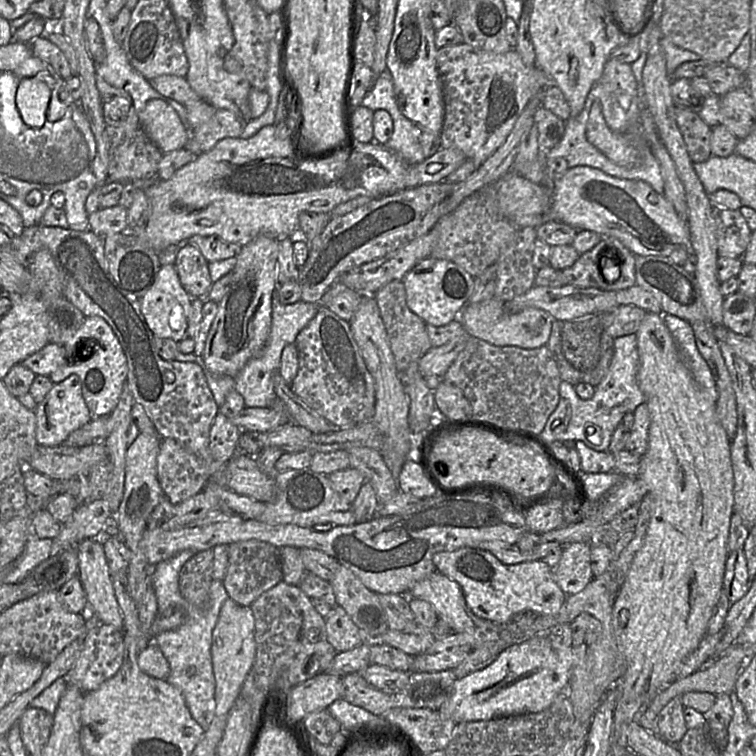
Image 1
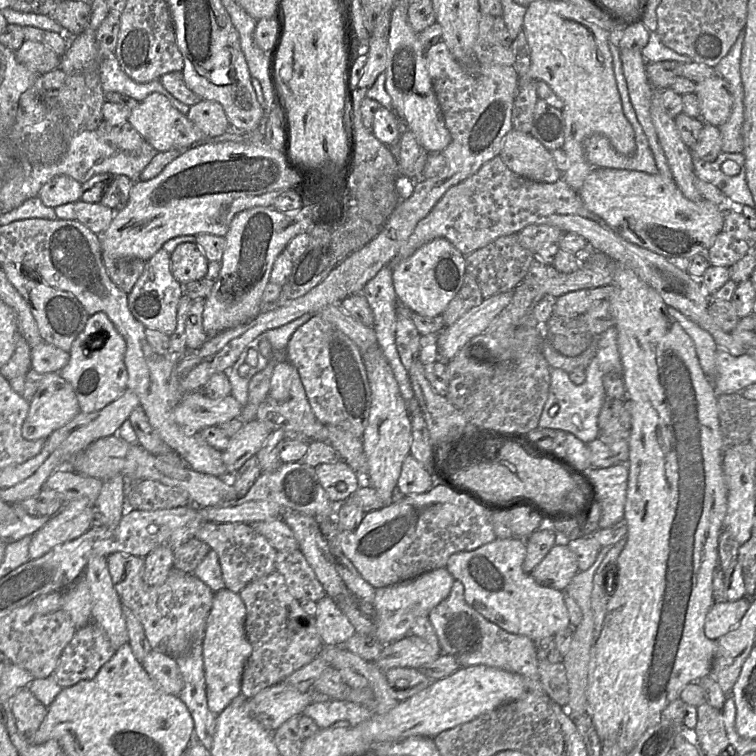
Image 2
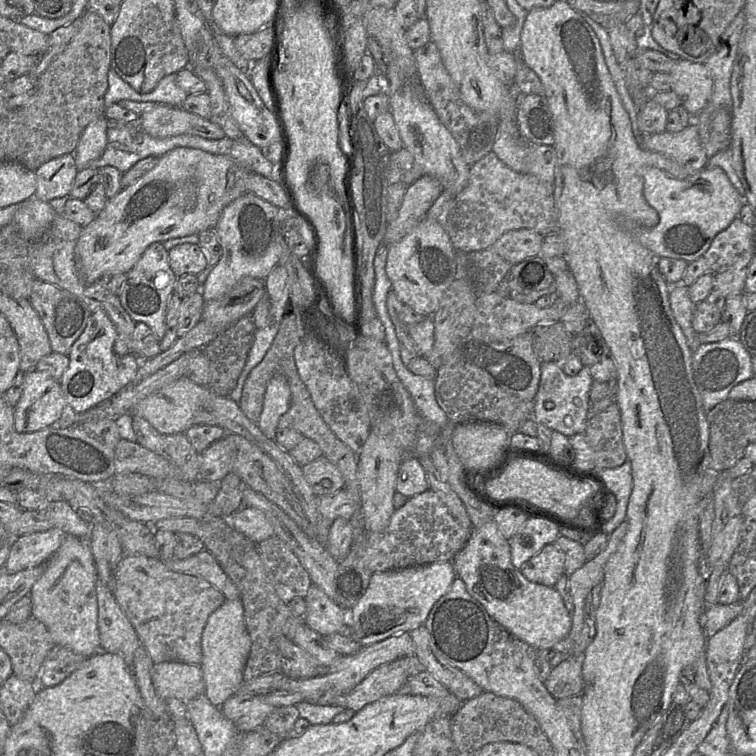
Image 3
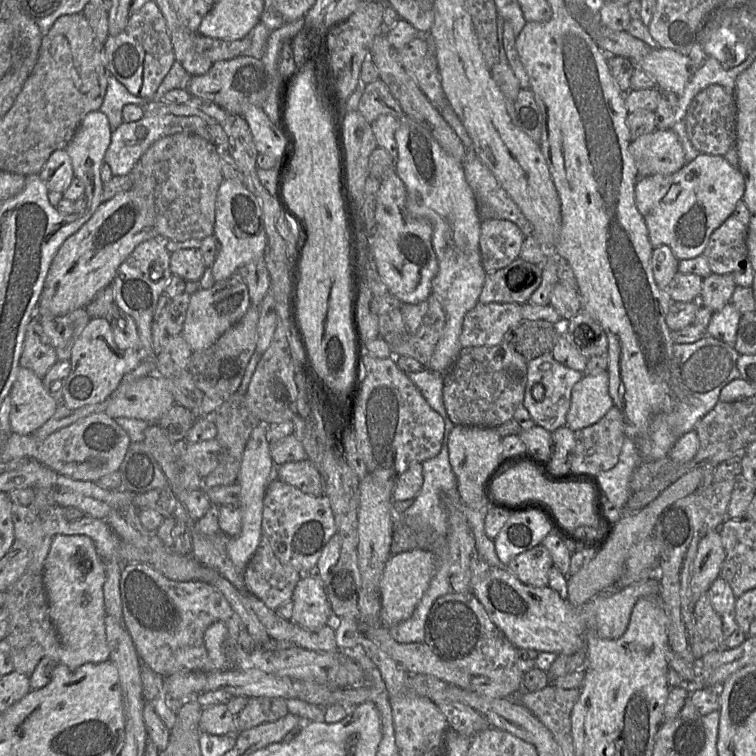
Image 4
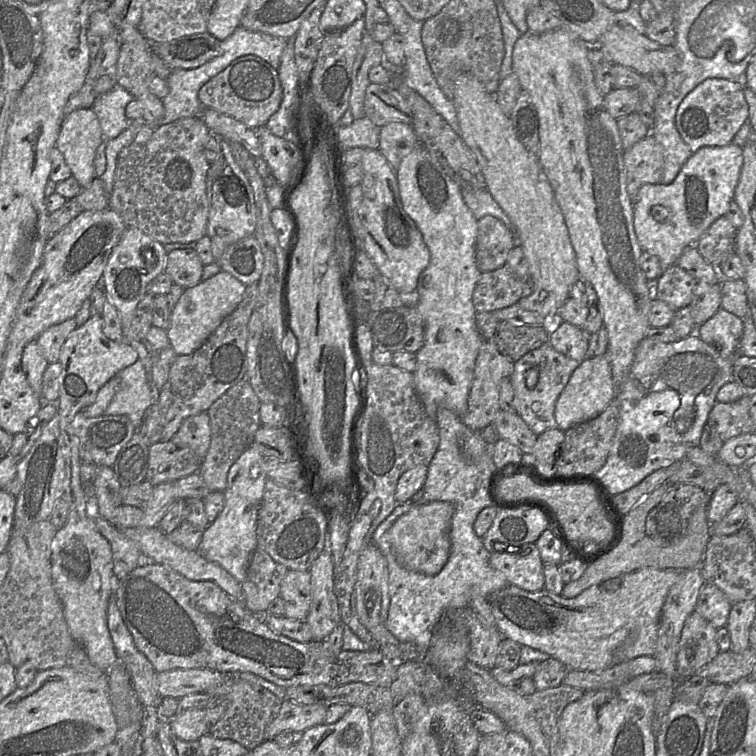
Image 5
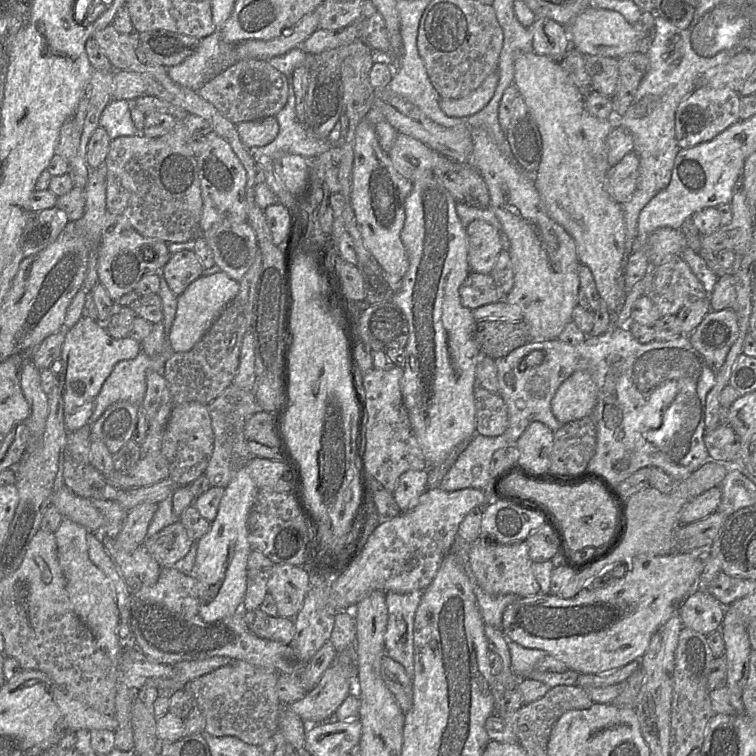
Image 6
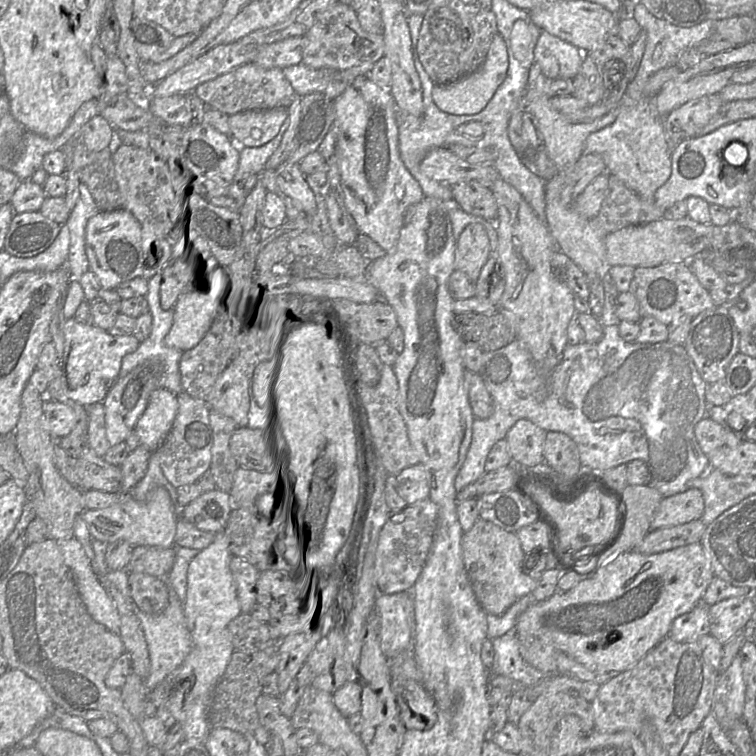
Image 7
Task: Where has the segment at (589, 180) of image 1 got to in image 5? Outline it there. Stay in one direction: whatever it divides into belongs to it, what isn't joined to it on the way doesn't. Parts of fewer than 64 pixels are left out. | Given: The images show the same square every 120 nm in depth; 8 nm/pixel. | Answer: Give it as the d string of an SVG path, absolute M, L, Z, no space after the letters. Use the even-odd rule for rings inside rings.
M732 142L724 146L701 147L670 184L640 187L634 201L634 231L642 250L658 257L662 272L676 264L683 250L695 245L708 227L728 212L743 165L742 148ZM656 205L667 208L665 220L657 221L653 217L652 208Z

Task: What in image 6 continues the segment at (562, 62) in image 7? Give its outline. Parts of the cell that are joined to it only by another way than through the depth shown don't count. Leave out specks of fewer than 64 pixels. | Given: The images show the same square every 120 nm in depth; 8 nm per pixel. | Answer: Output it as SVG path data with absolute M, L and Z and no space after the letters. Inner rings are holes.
M537 17L531 26L533 52L560 61L572 44L567 30L561 24L545 17Z

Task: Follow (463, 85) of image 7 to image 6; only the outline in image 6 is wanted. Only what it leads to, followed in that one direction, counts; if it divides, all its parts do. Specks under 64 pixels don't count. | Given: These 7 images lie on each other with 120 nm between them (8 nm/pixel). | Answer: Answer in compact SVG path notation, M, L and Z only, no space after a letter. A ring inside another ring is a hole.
M499 71L492 72L472 93L461 99L441 98L441 110L449 117L469 117L481 111L494 96L499 82Z

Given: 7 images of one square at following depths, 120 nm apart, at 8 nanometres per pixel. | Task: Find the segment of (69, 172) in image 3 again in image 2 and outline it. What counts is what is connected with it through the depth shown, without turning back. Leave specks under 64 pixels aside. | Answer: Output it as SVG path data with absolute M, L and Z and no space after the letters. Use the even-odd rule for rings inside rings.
M57 175L42 186L38 197L46 206L55 208L81 200L81 193L80 182L67 175Z

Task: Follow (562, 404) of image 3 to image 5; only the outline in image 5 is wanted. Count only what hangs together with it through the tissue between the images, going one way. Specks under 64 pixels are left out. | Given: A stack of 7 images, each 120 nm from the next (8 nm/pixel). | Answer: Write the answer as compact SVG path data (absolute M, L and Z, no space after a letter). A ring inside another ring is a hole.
M549 343L528 352L514 362L513 373L508 378L514 392L514 406L517 414L537 436L546 430L558 428L554 418L556 401L580 363L557 352ZM534 367L539 371L538 382L533 389L529 389L526 385L526 372Z

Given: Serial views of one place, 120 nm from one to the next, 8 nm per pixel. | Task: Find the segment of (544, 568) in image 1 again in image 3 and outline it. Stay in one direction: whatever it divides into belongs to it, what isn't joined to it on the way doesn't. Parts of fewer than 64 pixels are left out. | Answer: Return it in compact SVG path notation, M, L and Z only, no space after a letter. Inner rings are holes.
M469 519L472 523L470 537L466 545L451 561L457 576L465 582L469 594L484 607L492 619L502 628L531 647L543 649L561 645L570 632L572 618L559 592L554 587L529 581L519 569L514 567L508 539L500 533L494 521L486 521L482 525L476 526L473 519Z

